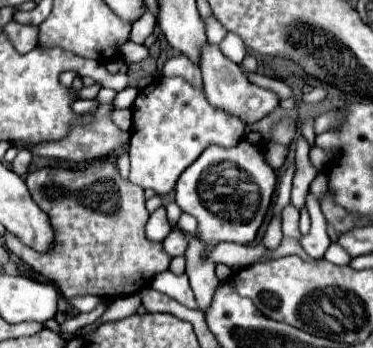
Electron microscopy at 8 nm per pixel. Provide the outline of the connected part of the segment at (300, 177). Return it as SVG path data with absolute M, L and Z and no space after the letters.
M300 136L294 142L296 172L292 183L291 203L300 209L306 201L308 195L308 185L312 179L318 175L318 169L310 163L308 142L303 136Z

